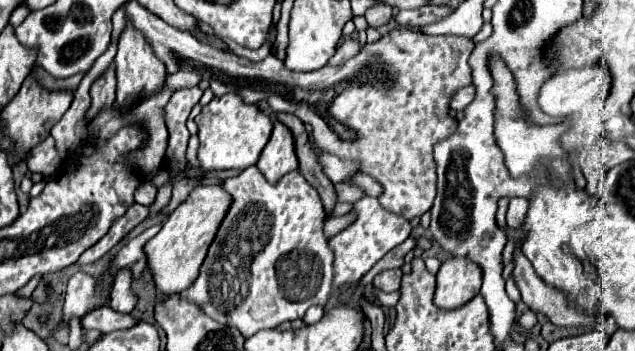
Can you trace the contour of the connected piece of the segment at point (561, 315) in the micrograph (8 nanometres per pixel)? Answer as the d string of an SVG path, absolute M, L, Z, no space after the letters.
M504 227L504 233L510 241L514 241L514 269L512 279L516 287L522 293L522 301L536 313L544 313L554 325L590 325L594 319L584 317L580 311L570 309L564 293L558 289L552 289L550 285L544 285L540 277L536 277L530 261L522 253L522 247L518 245L520 231L512 227Z

